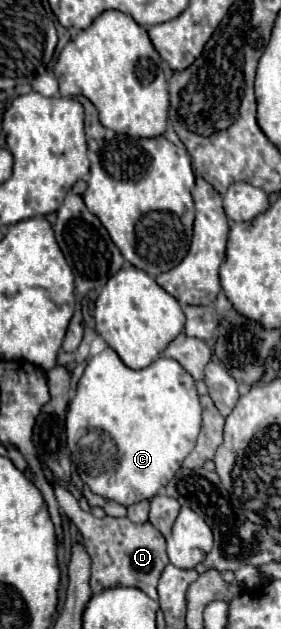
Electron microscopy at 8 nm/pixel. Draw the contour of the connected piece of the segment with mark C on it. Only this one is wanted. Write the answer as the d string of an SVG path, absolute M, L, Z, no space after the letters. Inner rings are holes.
M112 348L102 350L100 354L88 360L66 416L68 448L72 450L72 462L76 464L78 476L90 486L94 494L100 494L106 500L114 500L122 506L130 506L140 500L150 500L176 476L184 458L196 446L196 438L202 424L200 412L202 408L198 402L194 378L176 360L156 358L150 366L142 370L132 370L120 360L120 356ZM112 442L116 442L118 460L114 460Z

